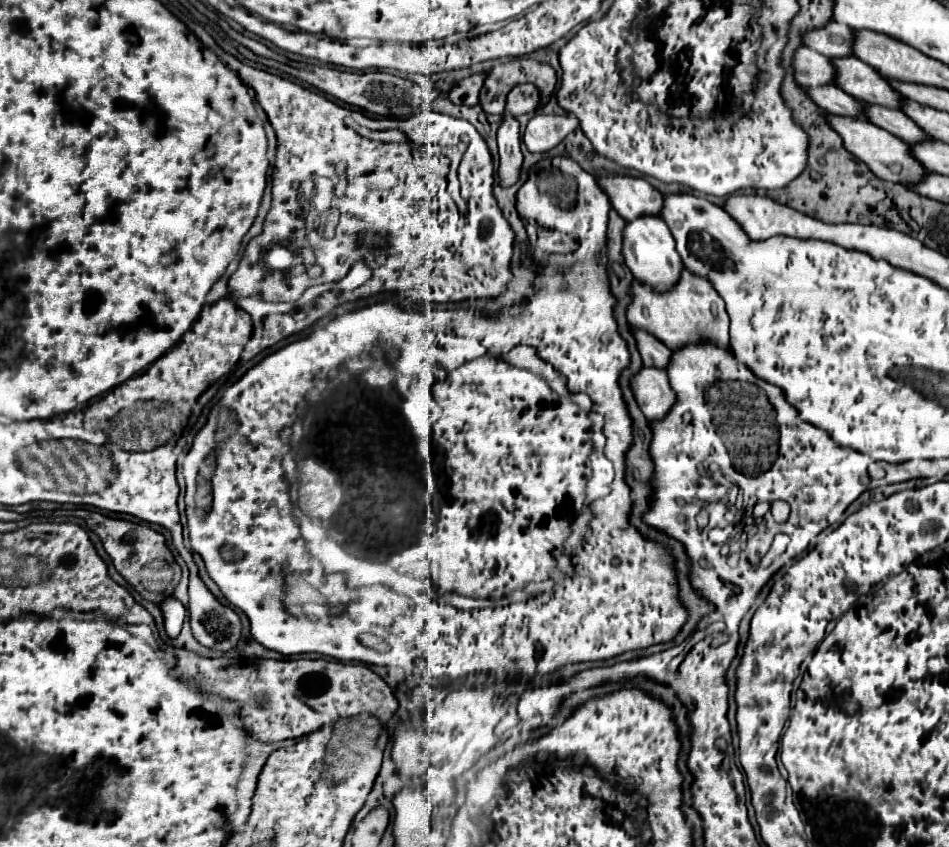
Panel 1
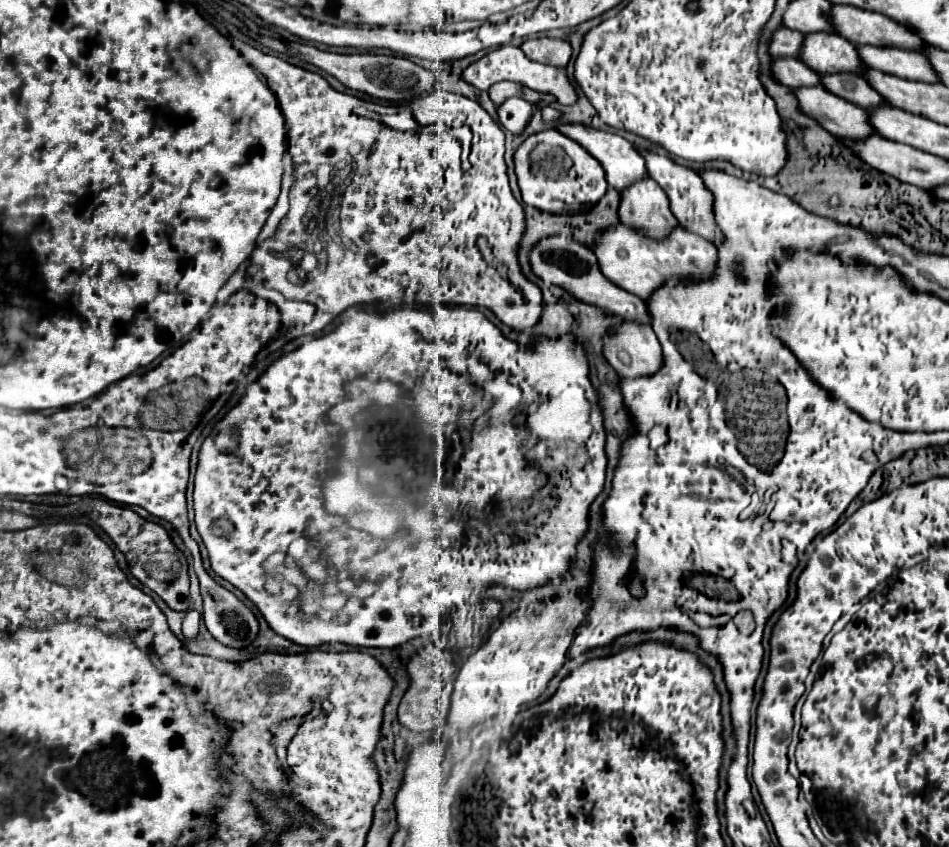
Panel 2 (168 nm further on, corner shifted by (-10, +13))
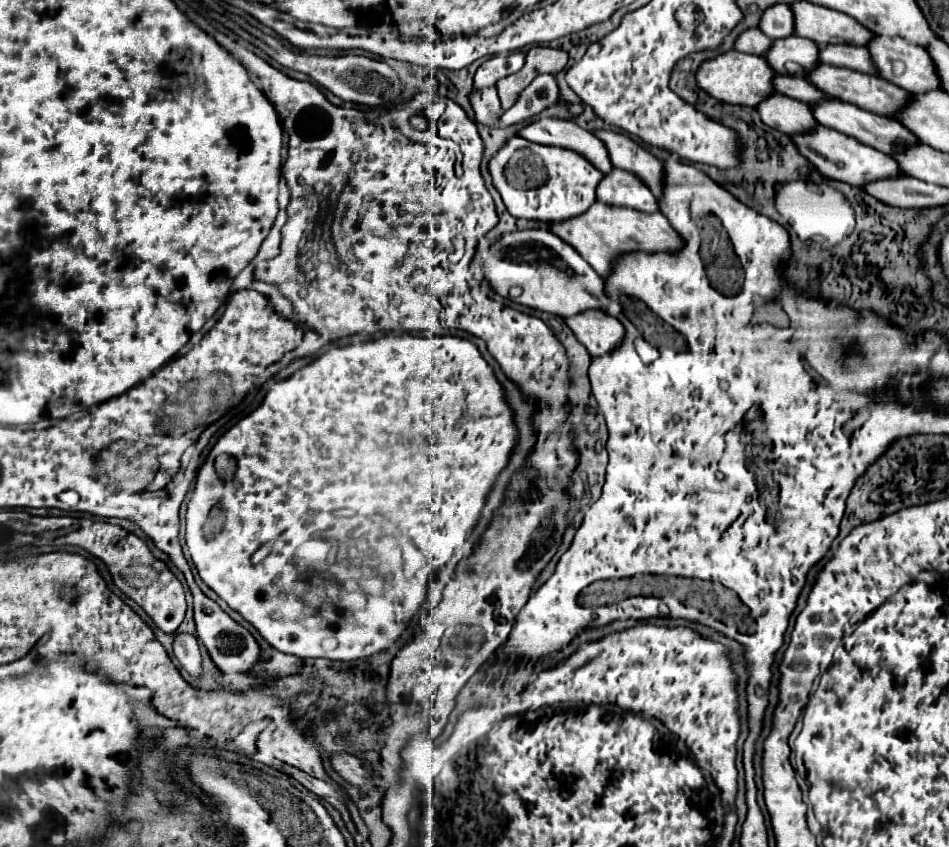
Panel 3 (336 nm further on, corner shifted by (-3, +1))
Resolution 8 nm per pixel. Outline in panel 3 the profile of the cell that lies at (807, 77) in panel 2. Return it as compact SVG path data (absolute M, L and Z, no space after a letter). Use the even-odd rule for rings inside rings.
M729 50L717 58L701 62L697 70L697 86L707 92L711 98L725 102L725 104L737 104L737 106L757 106L761 100L771 96L775 72L769 68L767 60L753 54L743 54L737 50Z

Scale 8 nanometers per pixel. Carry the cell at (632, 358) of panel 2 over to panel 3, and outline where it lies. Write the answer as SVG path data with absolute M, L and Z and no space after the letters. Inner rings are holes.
M583 310L581 314L565 318L565 324L591 356L609 352L613 346L617 346L617 342L623 340L625 334L621 322L601 310Z

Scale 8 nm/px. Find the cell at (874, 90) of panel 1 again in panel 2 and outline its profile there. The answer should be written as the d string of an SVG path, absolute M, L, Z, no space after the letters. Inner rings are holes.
M808 34L808 38L804 38L804 50L800 52L800 60L822 74L862 74L868 70L864 62L860 62L858 48L846 38L840 38L840 34Z

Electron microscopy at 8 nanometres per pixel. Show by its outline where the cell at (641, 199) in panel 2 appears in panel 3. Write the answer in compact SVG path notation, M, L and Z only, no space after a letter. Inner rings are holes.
M613 168L597 186L597 200L609 206L627 206L641 212L657 212L657 198L651 190L635 176L625 170Z

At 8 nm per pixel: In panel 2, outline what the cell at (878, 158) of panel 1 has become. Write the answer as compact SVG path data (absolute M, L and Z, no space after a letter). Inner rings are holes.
M816 86L816 88L798 88L796 96L800 100L800 108L816 118L828 132L846 138L860 140L868 138L868 134L876 134L872 126L868 126L868 110L854 106L844 98L836 98L836 94Z

